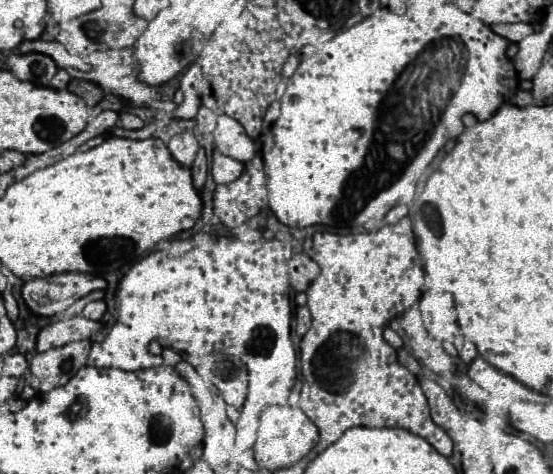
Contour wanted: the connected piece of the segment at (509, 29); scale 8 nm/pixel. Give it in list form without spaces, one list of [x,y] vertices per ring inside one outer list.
[[[517,22],[517,24],[495,24],[493,32],[499,36],[505,36],[509,42],[519,42],[523,40],[527,34],[533,32],[531,24],[525,22]]]

